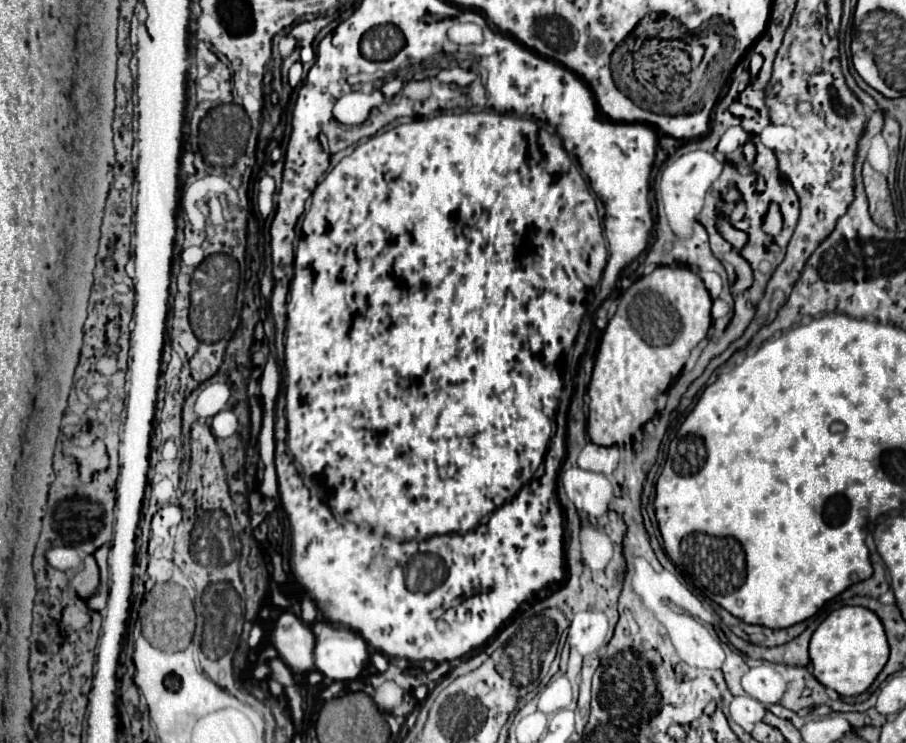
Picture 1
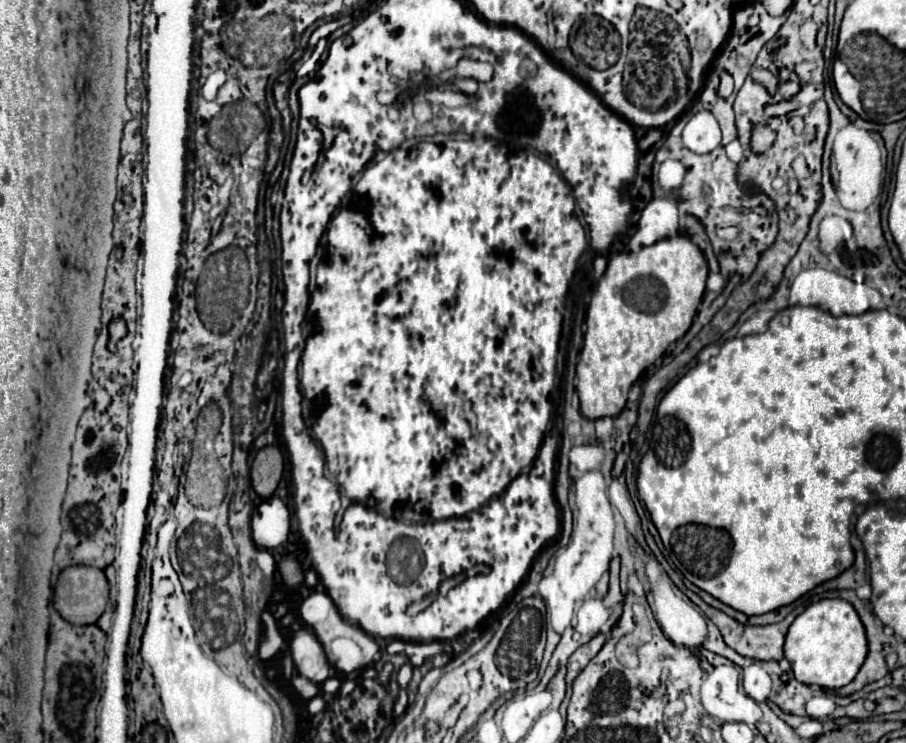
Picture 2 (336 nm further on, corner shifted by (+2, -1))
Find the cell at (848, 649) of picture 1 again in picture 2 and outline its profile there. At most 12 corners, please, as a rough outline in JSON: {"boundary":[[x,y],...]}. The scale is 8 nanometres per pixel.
{"boundary":[[843,598],[805,608],[783,646],[795,678],[847,686],[867,656]]}

